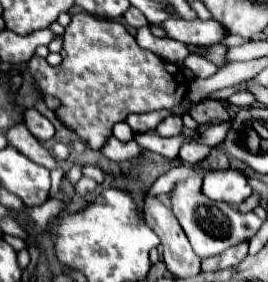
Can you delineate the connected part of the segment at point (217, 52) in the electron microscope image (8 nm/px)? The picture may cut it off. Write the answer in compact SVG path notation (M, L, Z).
M216 44L216 46L208 46L206 58L212 60L216 66L224 66L224 64L226 64L224 56L226 56L226 48L224 48L224 46L218 46L218 44Z

